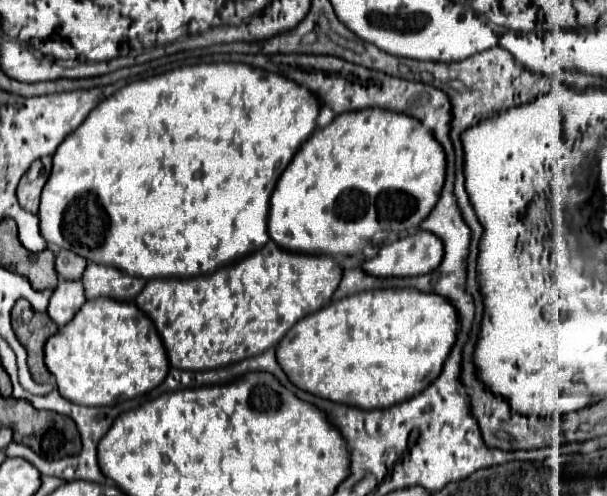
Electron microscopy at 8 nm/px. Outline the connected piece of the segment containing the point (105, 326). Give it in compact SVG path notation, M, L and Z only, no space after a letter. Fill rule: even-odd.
M100 297L94 301L86 301L82 309L74 315L70 323L60 327L48 341L46 341L46 367L56 377L56 385L62 397L74 401L78 405L116 405L126 399L134 399L146 391L158 387L170 369L166 349L154 323L146 313L142 313L134 303L114 301L108 297Z

